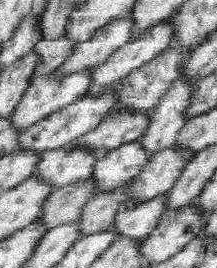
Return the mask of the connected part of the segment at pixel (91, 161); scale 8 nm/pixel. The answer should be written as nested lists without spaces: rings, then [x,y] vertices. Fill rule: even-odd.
[[[62,146],[43,151],[34,176],[40,176],[61,188],[76,180],[92,176],[103,154],[90,146]]]

